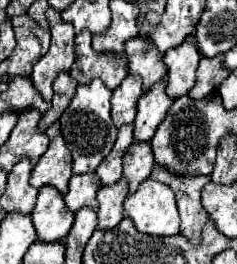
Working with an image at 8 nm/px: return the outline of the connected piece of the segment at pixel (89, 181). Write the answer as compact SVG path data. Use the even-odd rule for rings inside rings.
M90 172L90 174L74 174L70 178L68 186L70 186L70 190L64 196L64 200L66 200L66 206L72 212L78 212L82 206L90 206L92 210L96 210L96 206L98 206L96 192L100 190L102 182L96 178L94 172Z

